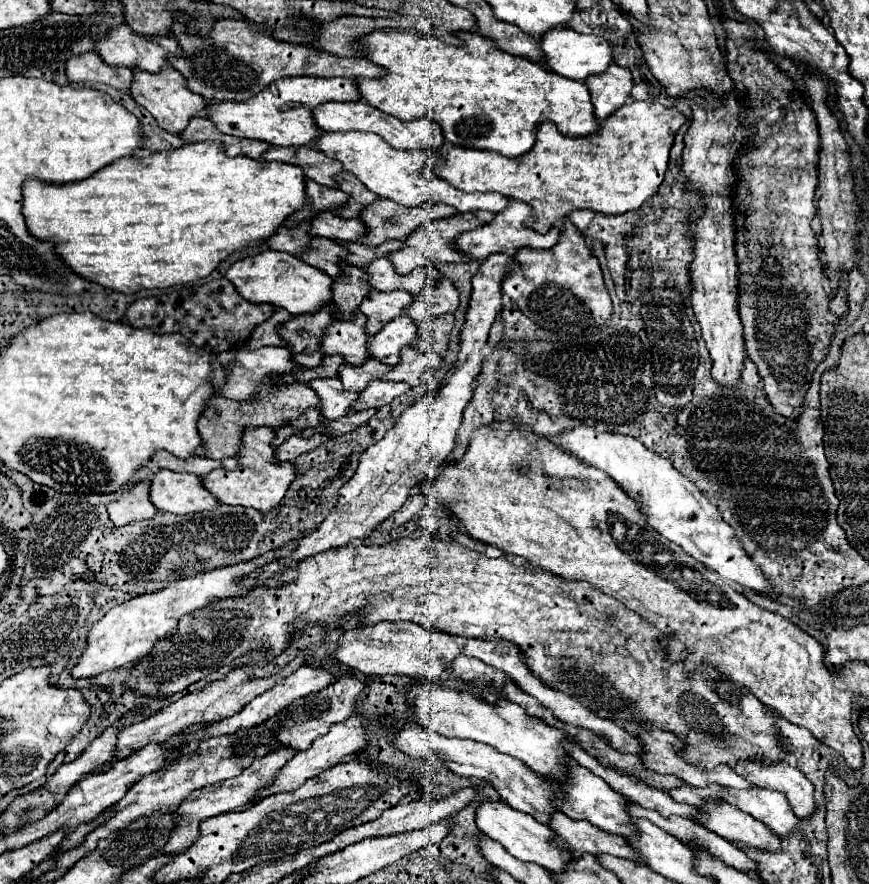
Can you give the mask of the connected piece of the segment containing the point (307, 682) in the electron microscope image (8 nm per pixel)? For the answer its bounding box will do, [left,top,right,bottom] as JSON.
[196,664,336,738]

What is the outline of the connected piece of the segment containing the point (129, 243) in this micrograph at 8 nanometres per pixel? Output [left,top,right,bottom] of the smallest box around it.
[22,142,310,294]

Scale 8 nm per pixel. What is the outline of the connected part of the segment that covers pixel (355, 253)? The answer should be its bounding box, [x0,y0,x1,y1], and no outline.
[344,242,380,266]

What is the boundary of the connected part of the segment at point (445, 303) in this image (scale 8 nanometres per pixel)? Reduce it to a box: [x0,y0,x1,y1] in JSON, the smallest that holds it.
[406,278,460,322]

